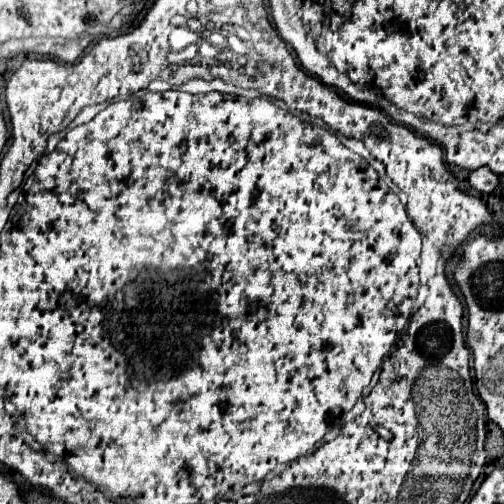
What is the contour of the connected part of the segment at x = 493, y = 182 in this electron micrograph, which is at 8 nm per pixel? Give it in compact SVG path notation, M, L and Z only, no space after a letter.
M483 166L469 174L469 184L475 186L475 190L479 192L493 192L499 186L499 176Z

